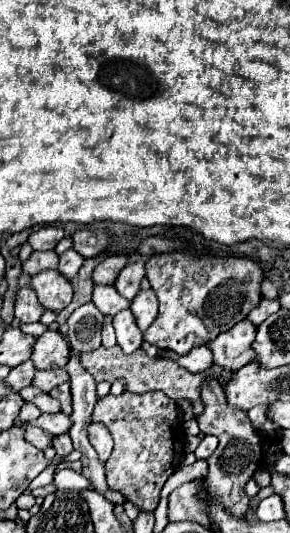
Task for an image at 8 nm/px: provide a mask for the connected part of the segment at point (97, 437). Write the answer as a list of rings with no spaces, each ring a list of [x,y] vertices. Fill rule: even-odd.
[[[89,424],[87,432],[89,432],[89,442],[91,442],[91,446],[93,446],[93,448],[97,450],[97,454],[99,454],[99,460],[107,462],[109,456],[111,456],[111,450],[113,450],[111,434],[107,432],[107,428],[103,428],[103,424]]]

